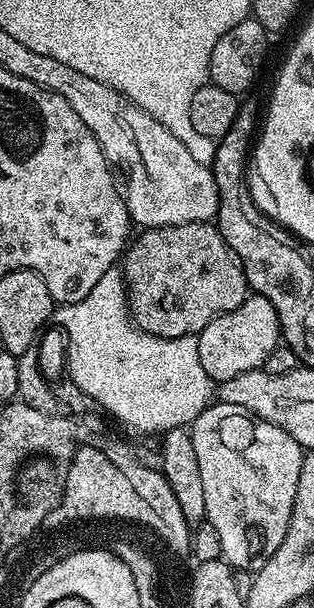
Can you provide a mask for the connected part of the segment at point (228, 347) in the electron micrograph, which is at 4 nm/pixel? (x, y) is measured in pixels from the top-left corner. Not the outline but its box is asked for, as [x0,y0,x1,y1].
[196,293,282,384]

